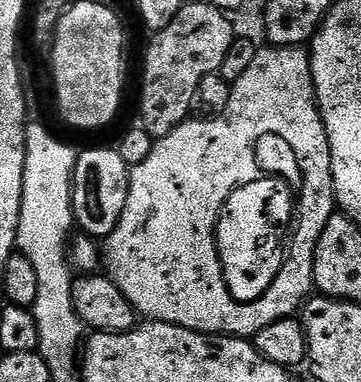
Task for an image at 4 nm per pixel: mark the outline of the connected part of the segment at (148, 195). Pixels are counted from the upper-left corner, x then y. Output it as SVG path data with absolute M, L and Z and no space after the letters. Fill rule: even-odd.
M262 46L255 61L251 61L249 68L243 72L243 77L232 83L230 91L233 92L221 115L214 119L186 119L171 129L171 133L154 142L147 161L139 161L139 165L132 167L123 217L119 217L117 228L103 243L103 267L119 293L123 293L123 297L127 297L127 301L137 310L138 316L146 320L174 323L176 327L214 337L232 335L239 339L249 339L257 335L259 329L275 325L275 321L296 316L314 294L315 245L319 245L319 237L338 206L331 173L331 145L317 108L317 90L313 88L308 50L304 46ZM265 133L283 137L298 157L299 169L302 171L299 210L295 215L295 230L287 243L287 254L270 288L257 300L240 303L232 297L225 283L215 232L228 197L237 188L259 177L259 169L254 163L254 145L260 135Z

